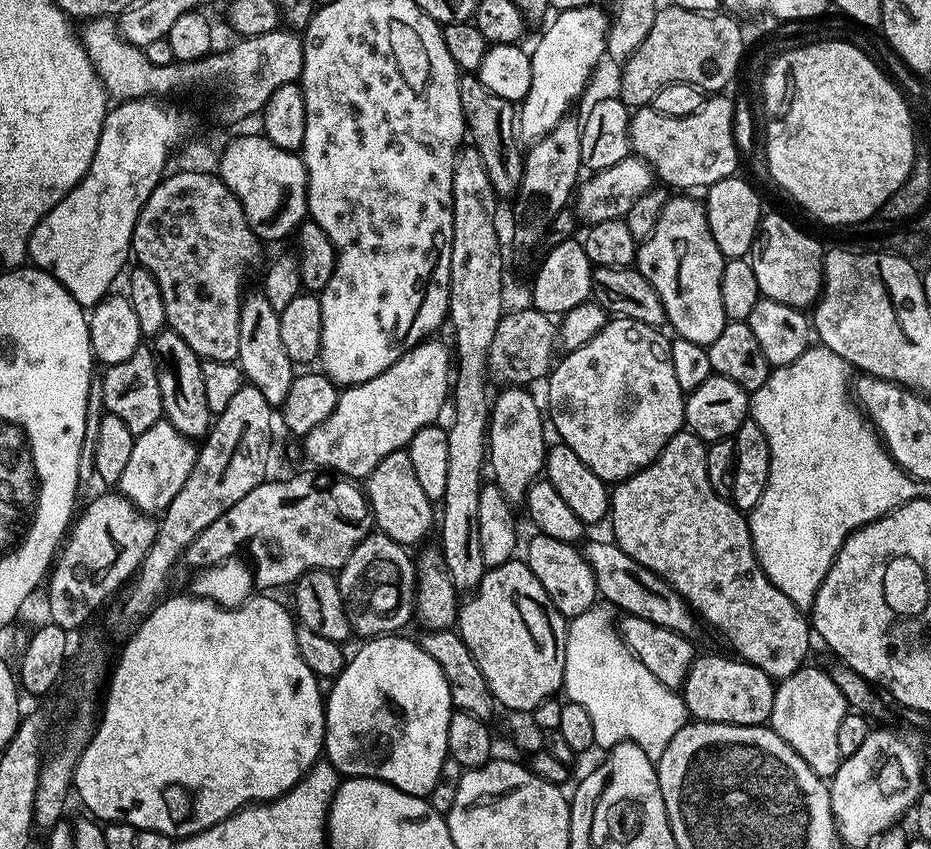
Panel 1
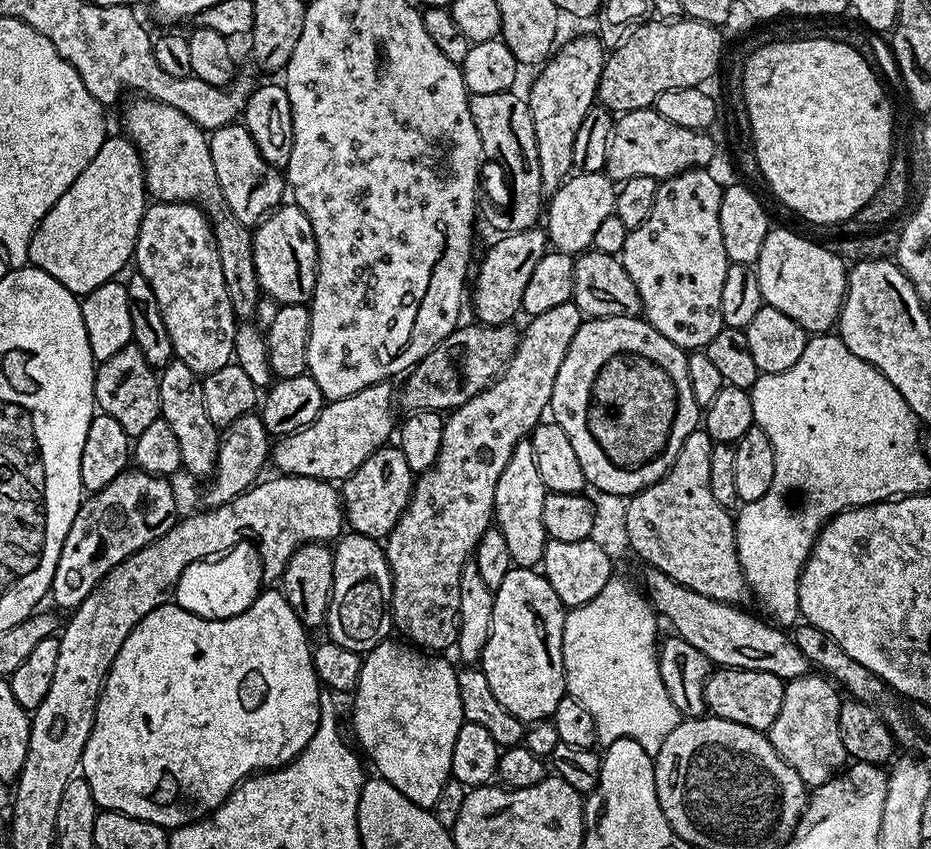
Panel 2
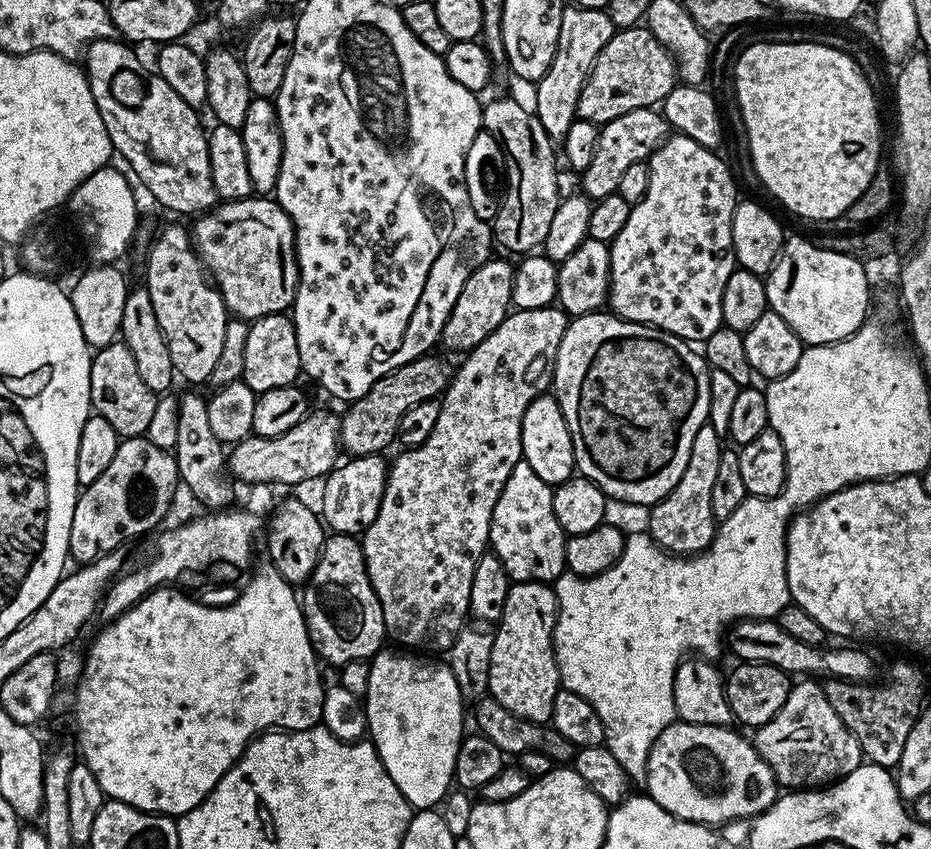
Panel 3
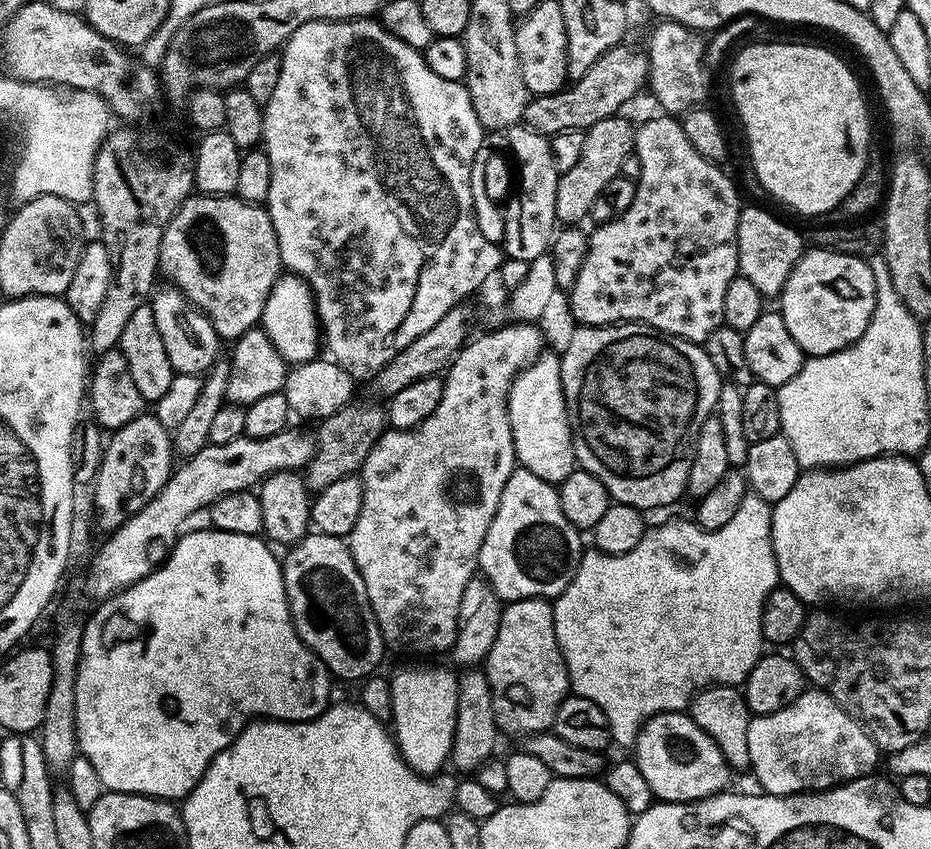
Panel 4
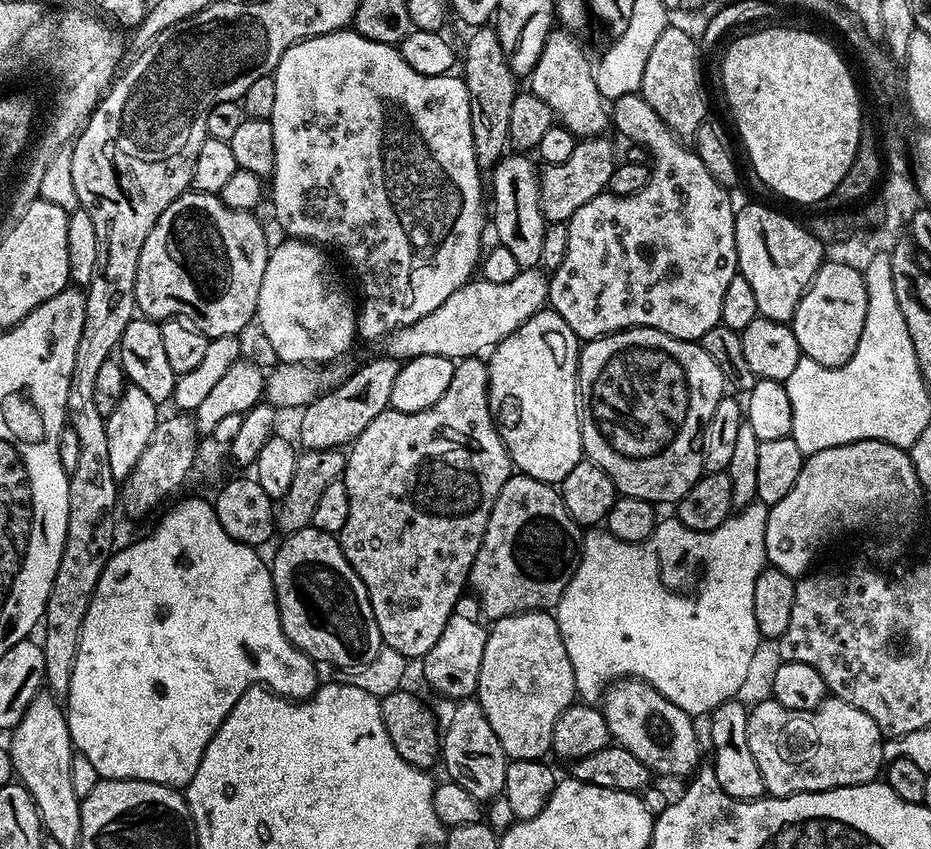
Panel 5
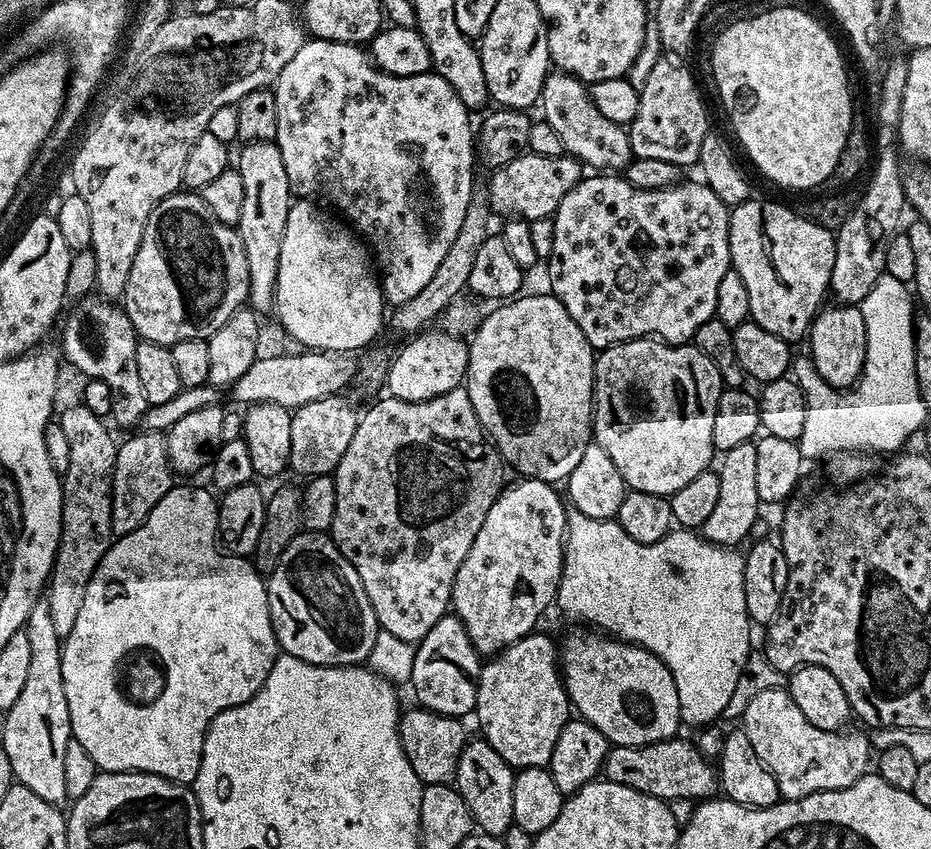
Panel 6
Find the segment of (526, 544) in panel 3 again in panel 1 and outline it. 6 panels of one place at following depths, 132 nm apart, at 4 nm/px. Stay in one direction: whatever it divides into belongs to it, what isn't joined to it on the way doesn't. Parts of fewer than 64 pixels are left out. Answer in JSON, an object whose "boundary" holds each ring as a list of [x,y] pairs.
{"boundary":[[[504,386],[495,393],[490,404],[490,415],[488,418],[488,447],[486,449],[486,464],[490,469],[491,479],[502,490],[502,494],[513,506],[523,505],[524,495],[528,488],[536,480],[541,479],[544,470],[544,457],[546,455],[546,443],[544,444],[544,424],[546,428],[546,416],[536,405],[536,400],[531,396],[529,389],[524,386]]]}

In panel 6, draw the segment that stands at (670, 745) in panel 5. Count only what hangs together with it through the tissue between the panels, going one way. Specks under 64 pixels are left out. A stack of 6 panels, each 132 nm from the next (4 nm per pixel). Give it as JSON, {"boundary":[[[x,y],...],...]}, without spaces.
{"boundary":[[[580,630],[584,632],[576,632],[573,636],[568,636],[562,640],[562,647],[558,652],[558,659],[562,669],[562,679],[564,681],[564,688],[568,691],[568,698],[571,707],[574,709],[575,715],[579,719],[590,722],[590,726],[594,726],[598,730],[602,730],[602,734],[608,740],[609,745],[615,746],[621,744],[622,746],[634,746],[640,748],[644,744],[656,744],[659,740],[670,740],[677,735],[676,732],[682,728],[682,721],[680,719],[680,703],[678,702],[678,690],[674,678],[670,674],[670,670],[657,658],[653,652],[646,651],[645,648],[639,648],[636,644],[629,644],[625,641],[615,639],[607,634],[601,634],[596,630]]]}

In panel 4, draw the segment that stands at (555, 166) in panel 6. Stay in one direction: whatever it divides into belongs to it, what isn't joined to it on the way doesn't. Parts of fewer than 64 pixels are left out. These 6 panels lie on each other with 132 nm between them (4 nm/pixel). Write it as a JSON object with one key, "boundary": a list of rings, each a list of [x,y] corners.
{"boundary":[[[617,114],[610,118],[602,118],[593,128],[584,132],[584,145],[582,146],[582,158],[578,158],[573,168],[561,172],[558,182],[558,194],[556,195],[556,218],[561,225],[576,226],[580,220],[588,220],[594,198],[602,194],[606,182],[610,182],[616,176],[625,171],[624,163],[628,156],[633,155],[636,143],[636,128],[634,124],[624,117],[624,114]]]}

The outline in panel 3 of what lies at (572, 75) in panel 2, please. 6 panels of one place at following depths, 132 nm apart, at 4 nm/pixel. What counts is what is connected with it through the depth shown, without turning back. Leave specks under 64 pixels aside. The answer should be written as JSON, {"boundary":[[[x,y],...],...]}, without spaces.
{"boundary":[[[565,7],[562,14],[562,34],[558,34],[558,50],[554,54],[554,62],[550,62],[550,70],[541,80],[535,81],[536,104],[534,111],[538,122],[542,122],[542,130],[546,130],[553,142],[563,141],[566,130],[578,119],[576,107],[582,94],[582,86],[606,42],[618,31],[607,11],[602,8]]]}

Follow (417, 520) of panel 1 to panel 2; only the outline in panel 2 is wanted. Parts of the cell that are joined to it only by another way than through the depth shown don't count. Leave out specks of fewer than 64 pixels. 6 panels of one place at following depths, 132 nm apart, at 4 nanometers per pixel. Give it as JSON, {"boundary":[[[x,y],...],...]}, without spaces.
{"boundary":[[[385,446],[372,452],[370,458],[343,481],[342,503],[347,527],[377,542],[383,541],[406,510],[413,483],[414,473],[406,466],[406,457],[398,446]]]}

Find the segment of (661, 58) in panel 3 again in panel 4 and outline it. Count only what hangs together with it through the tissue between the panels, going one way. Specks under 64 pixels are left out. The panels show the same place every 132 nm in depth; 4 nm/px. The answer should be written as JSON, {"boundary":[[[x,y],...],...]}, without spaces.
{"boundary":[[[621,42],[614,46],[586,74],[582,74],[580,80],[575,81],[571,86],[565,87],[559,92],[551,92],[545,96],[532,96],[528,101],[524,111],[523,125],[525,128],[534,130],[538,134],[549,138],[558,135],[560,132],[575,132],[577,130],[587,130],[593,128],[602,118],[610,118],[621,111],[623,104],[628,104],[643,89],[648,82],[648,53],[643,47],[631,48],[628,42]]]}

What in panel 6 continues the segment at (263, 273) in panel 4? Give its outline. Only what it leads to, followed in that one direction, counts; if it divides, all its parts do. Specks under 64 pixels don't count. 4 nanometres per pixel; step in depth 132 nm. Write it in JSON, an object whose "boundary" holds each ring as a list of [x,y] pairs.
{"boundary":[[[181,190],[172,196],[167,196],[150,214],[146,222],[146,234],[142,234],[142,246],[138,246],[138,254],[134,254],[134,266],[130,266],[130,278],[126,282],[126,290],[122,297],[122,307],[130,322],[134,326],[140,340],[149,340],[155,344],[171,346],[178,342],[186,342],[186,338],[202,338],[207,340],[220,329],[234,313],[245,307],[248,298],[248,271],[246,270],[246,250],[242,246],[239,231],[233,225],[218,222],[214,214],[206,206],[206,202],[199,194],[192,190]]]}

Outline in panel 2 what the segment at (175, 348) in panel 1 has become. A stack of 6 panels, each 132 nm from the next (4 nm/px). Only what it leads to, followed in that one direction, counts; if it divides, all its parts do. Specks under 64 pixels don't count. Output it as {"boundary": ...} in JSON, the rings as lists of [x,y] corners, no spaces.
{"boundary":[[[172,359],[168,365],[159,369],[160,378],[160,415],[174,430],[178,438],[178,454],[183,471],[192,476],[211,477],[216,470],[218,450],[220,449],[221,429],[210,422],[206,414],[206,405],[202,398],[201,373],[190,370],[186,362]]]}

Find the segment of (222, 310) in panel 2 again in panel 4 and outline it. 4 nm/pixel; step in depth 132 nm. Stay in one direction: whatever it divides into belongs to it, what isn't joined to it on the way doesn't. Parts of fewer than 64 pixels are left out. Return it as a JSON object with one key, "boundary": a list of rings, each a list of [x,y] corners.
{"boundary":[[[161,287],[151,297],[150,303],[154,310],[154,323],[158,326],[158,334],[162,334],[162,346],[166,346],[166,358],[170,358],[172,371],[182,376],[207,373],[221,355],[221,338],[204,312],[195,308],[176,287],[164,287],[168,288]]]}

